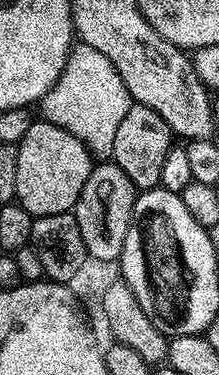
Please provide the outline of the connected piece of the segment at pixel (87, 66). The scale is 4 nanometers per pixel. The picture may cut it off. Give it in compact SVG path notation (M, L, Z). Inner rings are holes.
M82 43L76 44L67 55L67 62L56 83L45 94L41 102L42 120L53 123L69 135L73 135L91 150L99 159L110 158L113 151L113 139L117 136L117 126L125 119L132 99L121 75L101 51Z

